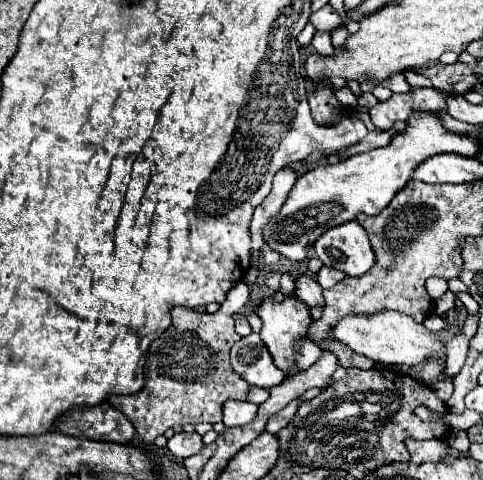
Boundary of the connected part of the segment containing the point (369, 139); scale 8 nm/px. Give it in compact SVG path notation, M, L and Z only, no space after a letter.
M399 121L399 123L395 123L393 125L393 129L389 129L389 131L381 131L381 129L373 129L361 143L355 143L353 147L347 147L345 151L337 151L337 157L341 157L341 159L347 159L347 157L351 157L351 155L355 155L355 153L363 153L367 151L371 151L373 149L377 149L381 147L381 145L385 145L385 143L389 143L389 139L391 139L391 135L395 133L395 131L401 131L401 129L405 129L405 121Z

